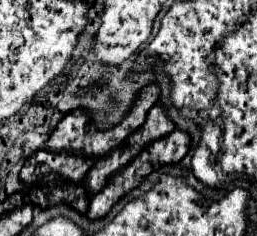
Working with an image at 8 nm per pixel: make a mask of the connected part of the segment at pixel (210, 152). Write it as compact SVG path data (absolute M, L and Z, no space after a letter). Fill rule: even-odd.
M204 145L196 147L194 149L194 155L192 155L192 173L194 177L208 185L208 187L218 187L218 175L216 175L216 169L214 169L214 163L216 163L216 153L218 149L208 149Z

